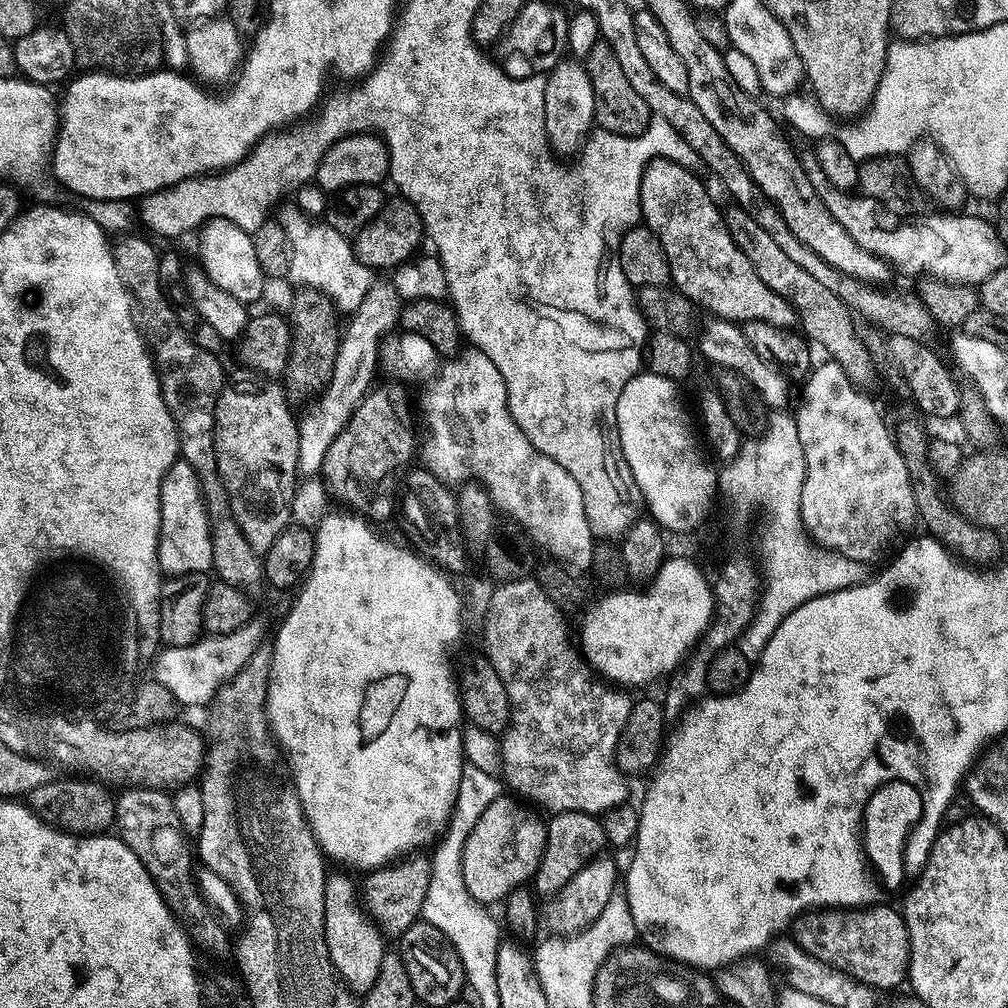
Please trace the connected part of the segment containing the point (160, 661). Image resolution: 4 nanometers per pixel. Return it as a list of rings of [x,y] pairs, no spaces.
[[[241,630],[239,632],[232,632],[228,636],[208,634],[197,640],[194,644],[161,647],[154,659],[154,666],[156,666],[154,680],[166,687],[167,690],[170,690],[170,694],[177,699],[180,706],[189,704],[190,707],[196,708],[199,704],[211,705],[216,699],[217,692],[228,681],[233,680],[248,662],[250,647],[248,648],[248,636],[246,633],[247,631]]]

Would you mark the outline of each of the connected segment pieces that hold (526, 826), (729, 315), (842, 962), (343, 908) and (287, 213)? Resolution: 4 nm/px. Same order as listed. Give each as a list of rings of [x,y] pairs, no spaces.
[[[502,794],[490,802],[490,806],[482,810],[478,822],[474,822],[474,828],[464,843],[460,862],[464,885],[476,903],[492,906],[495,900],[503,901],[512,888],[533,879],[544,853],[546,824],[531,810],[527,803]]]
[[[657,158],[644,167],[640,183],[640,215],[658,242],[662,242],[675,291],[722,320],[757,320],[778,328],[795,329],[798,317],[791,302],[774,294],[774,290],[754,274],[750,258],[746,258],[734,238],[730,238],[721,209],[716,209],[700,178],[689,168],[678,166],[678,162]]]
[[[889,906],[826,908],[805,912],[790,925],[791,939],[806,954],[850,974],[871,988],[896,988],[908,980],[910,942],[903,915]]]
[[[329,871],[324,877],[324,937],[330,962],[353,993],[363,994],[374,986],[386,951],[386,937],[366,911],[362,892],[344,872]]]
[[[283,203],[279,207],[276,219],[286,230],[287,240],[292,244],[290,270],[287,279],[293,285],[317,288],[327,296],[332,297],[332,288],[328,288],[328,284],[332,284],[332,272],[344,272],[344,264],[352,264],[352,268],[363,268],[364,266],[364,272],[370,269],[358,259],[355,247],[347,237],[338,234],[331,225],[312,225],[315,223],[312,223],[304,215],[300,207],[295,203],[288,203]]]

